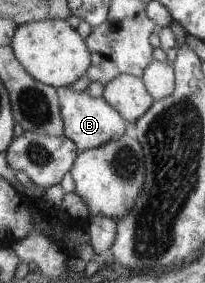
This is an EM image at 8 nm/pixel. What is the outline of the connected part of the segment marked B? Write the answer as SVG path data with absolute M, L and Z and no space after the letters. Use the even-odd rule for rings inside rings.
M66 87L56 88L59 98L60 112L64 121L64 136L72 139L78 145L78 152L90 148L105 146L117 138L123 138L131 122L127 122L119 111L115 110L103 97L95 98L86 91L73 91Z

